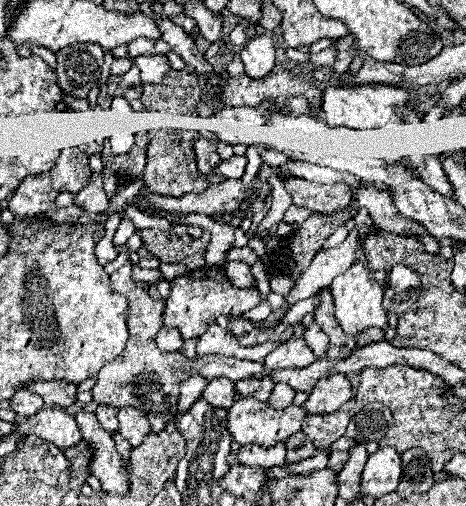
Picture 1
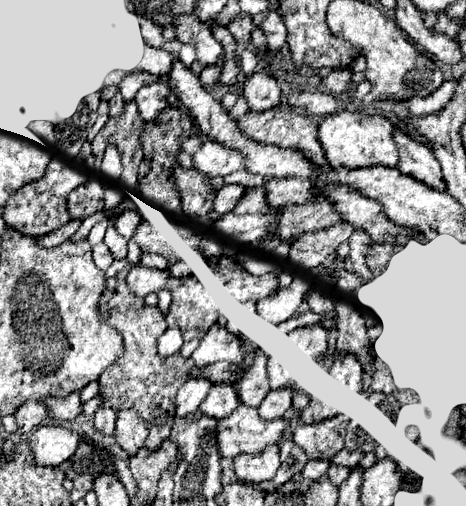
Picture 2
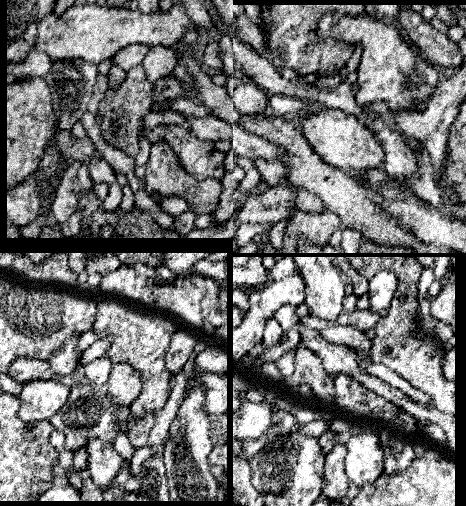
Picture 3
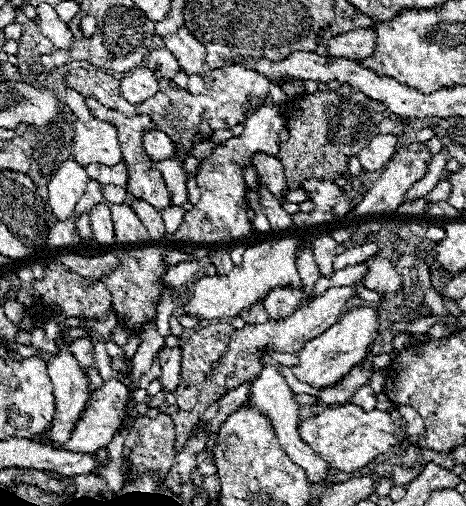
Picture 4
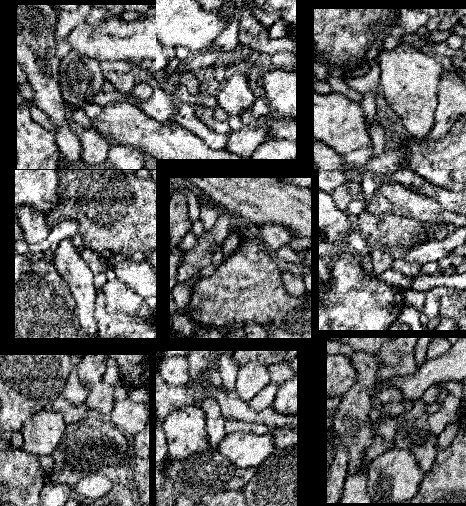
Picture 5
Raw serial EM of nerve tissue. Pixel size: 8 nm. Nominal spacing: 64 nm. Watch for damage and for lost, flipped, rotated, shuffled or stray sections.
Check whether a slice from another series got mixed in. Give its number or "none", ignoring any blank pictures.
none

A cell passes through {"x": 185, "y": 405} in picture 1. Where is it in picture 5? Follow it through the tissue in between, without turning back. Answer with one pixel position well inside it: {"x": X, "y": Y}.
{"x": 175, "y": 371}

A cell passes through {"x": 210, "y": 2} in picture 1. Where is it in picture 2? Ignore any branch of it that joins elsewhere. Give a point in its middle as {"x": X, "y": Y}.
{"x": 224, "y": 18}

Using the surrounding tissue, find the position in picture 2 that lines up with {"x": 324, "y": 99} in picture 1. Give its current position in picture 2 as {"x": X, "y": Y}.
{"x": 325, "y": 130}

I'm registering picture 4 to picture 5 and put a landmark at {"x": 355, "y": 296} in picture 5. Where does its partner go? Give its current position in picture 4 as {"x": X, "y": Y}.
{"x": 152, "y": 293}

